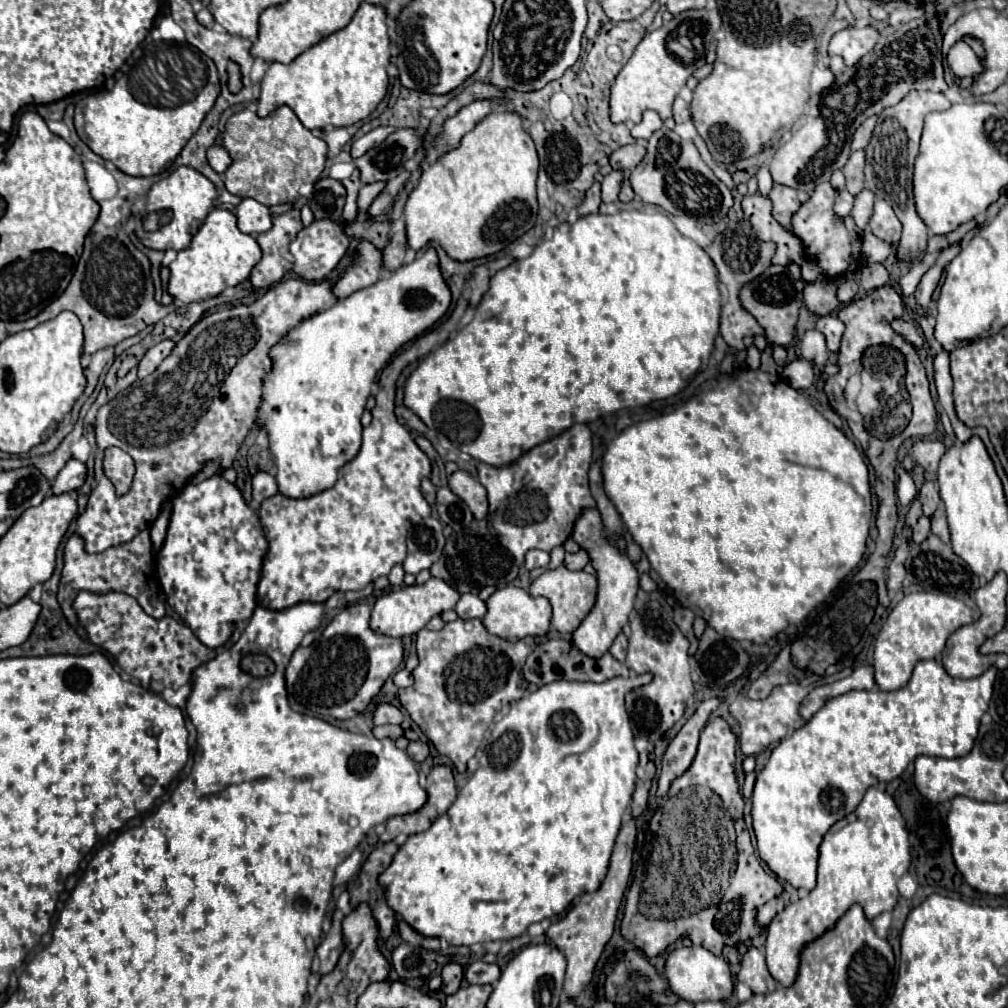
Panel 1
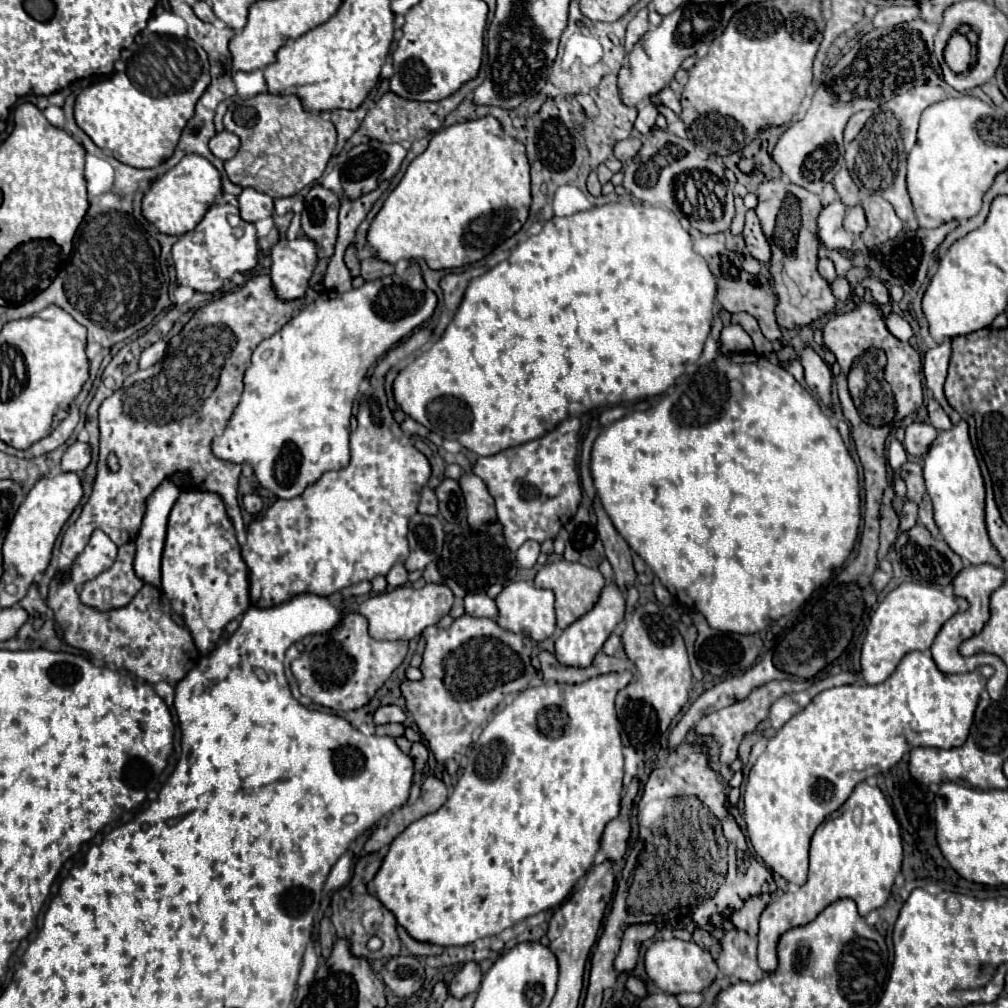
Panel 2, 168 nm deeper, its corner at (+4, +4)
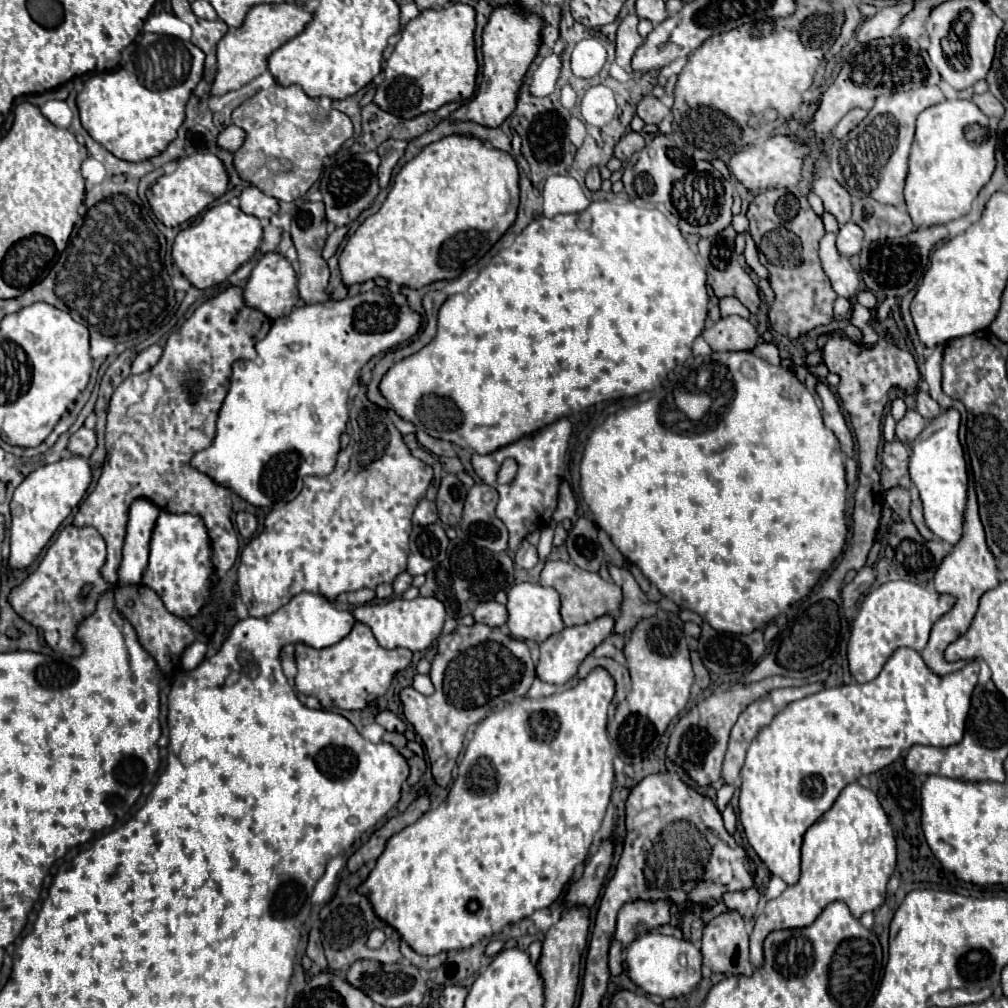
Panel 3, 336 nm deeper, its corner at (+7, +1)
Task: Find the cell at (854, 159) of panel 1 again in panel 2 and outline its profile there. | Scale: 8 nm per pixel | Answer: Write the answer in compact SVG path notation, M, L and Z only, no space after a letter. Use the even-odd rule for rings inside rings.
M841 169L835 177L833 177L833 187L841 199L843 205L847 207L855 207L859 205L859 189L855 187L855 183L849 177L847 169Z

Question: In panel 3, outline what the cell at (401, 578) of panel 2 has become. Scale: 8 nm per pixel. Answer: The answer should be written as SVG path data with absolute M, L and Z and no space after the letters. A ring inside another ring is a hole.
M408 572L398 574L398 576L396 576L396 580L394 580L394 584L392 584L394 594L396 594L396 596L402 596L402 594L410 588L410 584L412 584L412 576L410 576Z

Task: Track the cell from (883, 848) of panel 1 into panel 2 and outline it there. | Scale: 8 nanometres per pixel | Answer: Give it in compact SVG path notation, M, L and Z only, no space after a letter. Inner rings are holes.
M865 781L859 783L849 799L813 833L807 883L795 893L783 893L765 907L759 921L759 967L765 973L775 971L779 937L793 927L811 923L829 903L837 899L853 899L861 915L883 907L891 895L895 875L901 869L901 859L901 833L891 807L879 787L871 787Z

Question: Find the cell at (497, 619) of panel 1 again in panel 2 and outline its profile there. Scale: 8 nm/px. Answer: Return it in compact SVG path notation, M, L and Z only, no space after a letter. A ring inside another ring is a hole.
M515 581L503 587L499 597L495 599L499 607L497 623L513 633L523 633L535 641L543 641L555 633L555 595L551 589L537 589L527 581Z

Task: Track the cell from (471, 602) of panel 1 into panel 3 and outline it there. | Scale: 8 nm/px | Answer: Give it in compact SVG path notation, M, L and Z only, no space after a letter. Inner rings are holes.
M490 600L490 602L482 602L472 610L472 616L476 622L488 624L488 626L504 626L506 624L506 606Z

